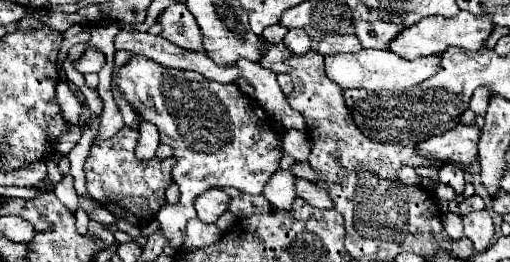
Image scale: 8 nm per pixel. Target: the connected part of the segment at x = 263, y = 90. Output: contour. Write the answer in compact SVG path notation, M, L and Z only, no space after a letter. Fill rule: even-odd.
M238 60L236 64L244 78L250 80L250 84L256 88L256 100L258 104L272 116L276 118L284 128L294 128L294 130L306 130L306 120L302 120L300 112L294 112L290 104L286 102L286 96L282 94L274 72L262 68L256 62L248 60Z

